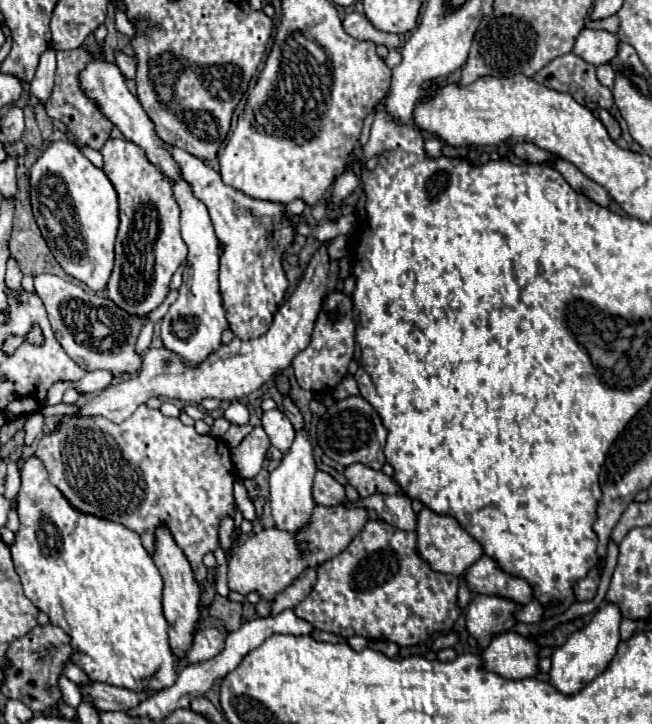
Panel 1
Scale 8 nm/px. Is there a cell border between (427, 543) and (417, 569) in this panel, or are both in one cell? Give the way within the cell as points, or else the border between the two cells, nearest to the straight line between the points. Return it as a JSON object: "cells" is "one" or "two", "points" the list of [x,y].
{"cells":"two","points":[[415,531],[417,535],[418,555],[424,561],[426,561],[426,563],[428,563],[428,565],[434,571],[455,575],[459,578]]}

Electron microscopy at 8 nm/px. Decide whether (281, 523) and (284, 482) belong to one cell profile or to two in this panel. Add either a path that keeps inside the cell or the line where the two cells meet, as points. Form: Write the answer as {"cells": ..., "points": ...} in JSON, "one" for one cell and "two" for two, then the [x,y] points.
{"cells":"one","points":[[280,522],[283,511],[288,496]]}

